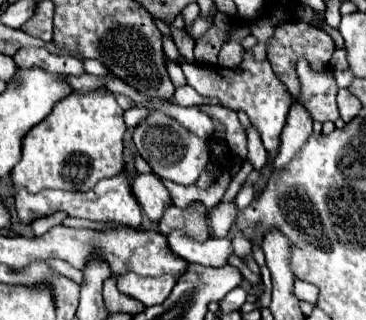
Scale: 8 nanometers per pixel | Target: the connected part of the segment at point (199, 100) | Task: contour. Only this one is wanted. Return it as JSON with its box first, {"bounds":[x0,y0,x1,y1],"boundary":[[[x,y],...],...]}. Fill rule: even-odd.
{"bounds":[174,86,220,106],"boundary":[[[180,86],[176,88],[174,92],[174,104],[178,106],[198,106],[198,104],[211,104],[211,105],[220,105],[219,101],[216,98],[205,98],[200,96],[192,86]]]}

